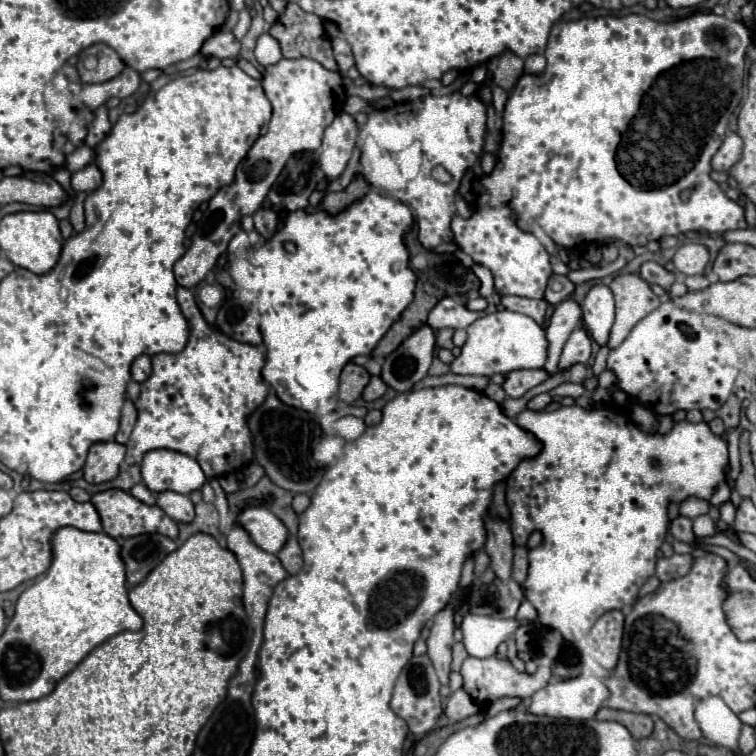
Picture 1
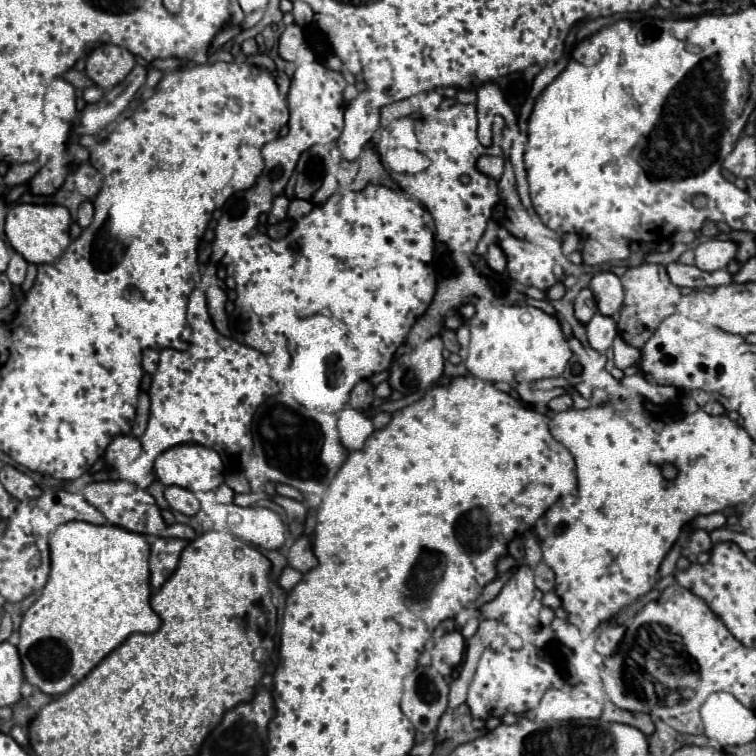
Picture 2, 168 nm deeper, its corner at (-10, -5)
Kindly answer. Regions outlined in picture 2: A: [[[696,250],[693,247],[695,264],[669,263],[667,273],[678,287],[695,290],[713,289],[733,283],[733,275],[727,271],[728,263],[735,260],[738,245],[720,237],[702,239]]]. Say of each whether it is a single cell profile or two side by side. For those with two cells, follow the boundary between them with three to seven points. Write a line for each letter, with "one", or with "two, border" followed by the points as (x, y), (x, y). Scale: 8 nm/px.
A: two, border (695, 263), (700, 269), (706, 271), (726, 268)

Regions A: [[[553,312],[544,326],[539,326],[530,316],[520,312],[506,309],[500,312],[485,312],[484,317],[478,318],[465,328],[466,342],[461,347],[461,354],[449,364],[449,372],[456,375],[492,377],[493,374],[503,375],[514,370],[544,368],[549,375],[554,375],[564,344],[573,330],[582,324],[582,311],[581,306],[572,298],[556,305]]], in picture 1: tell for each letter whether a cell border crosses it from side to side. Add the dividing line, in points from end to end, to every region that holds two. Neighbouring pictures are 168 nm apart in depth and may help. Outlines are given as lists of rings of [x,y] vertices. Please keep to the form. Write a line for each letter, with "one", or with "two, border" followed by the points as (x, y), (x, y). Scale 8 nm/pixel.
A: two, border (544, 326), (547, 348), (543, 367)

